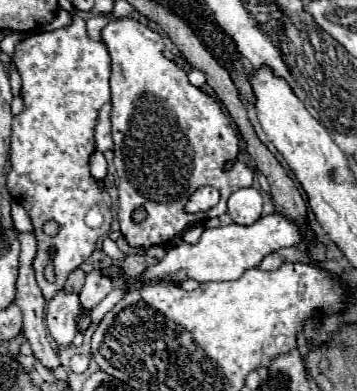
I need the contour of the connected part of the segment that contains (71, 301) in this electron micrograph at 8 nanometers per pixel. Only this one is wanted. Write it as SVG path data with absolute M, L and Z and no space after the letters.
M59 291L47 303L45 321L47 321L49 333L57 341L57 345L67 347L73 343L79 315L81 315L81 301L79 301L77 293Z

